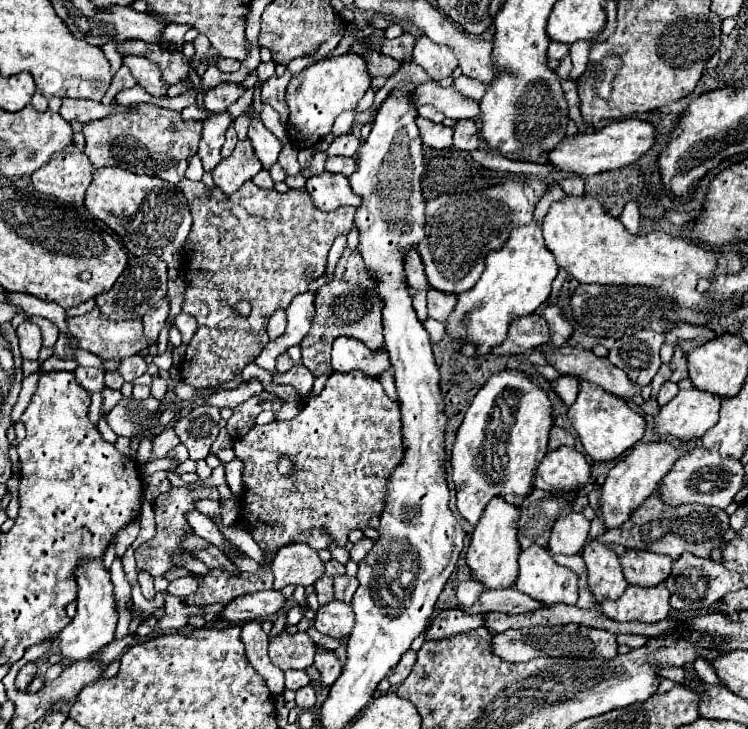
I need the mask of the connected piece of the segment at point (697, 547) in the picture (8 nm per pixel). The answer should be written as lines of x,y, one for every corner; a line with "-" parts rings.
656,492
632,514
632,518
620,528
620,530
606,530
598,540
604,544
622,544
624,548
634,550
648,550
656,554
666,554
672,560
678,560
684,552
692,552
694,556
710,556
710,550
720,548
724,532
730,528
728,514
720,508
706,508
706,506
664,506
660,498
656,498

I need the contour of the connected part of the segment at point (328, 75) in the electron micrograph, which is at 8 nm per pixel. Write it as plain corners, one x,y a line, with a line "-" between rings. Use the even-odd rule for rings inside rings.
358,54
324,58
314,64
308,64
302,72
294,74
286,88
286,104
290,110
286,130
292,146
302,150
320,142
332,130
332,124
338,114
354,110
358,106
358,100
366,94
370,82
372,76
366,68
364,58

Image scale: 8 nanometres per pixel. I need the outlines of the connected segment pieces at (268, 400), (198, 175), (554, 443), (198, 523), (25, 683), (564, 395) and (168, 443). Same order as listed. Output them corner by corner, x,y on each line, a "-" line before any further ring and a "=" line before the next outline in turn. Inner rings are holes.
262,392
260,396
254,396
250,400
246,400
244,404
234,408
234,414
230,416
230,420
226,422
226,430
232,436
232,440
238,440
242,436
248,434
248,430
256,424
256,416
262,410
270,410
272,402
276,400
276,396
=
196,153
189,159
189,165
185,172
185,177
192,181
200,181
204,174
204,169
202,166
202,162
=
552,426
550,440
548,440
548,450
556,450
560,446
574,446
574,438
566,430
562,430
558,426
=
190,510
186,514
186,522
188,522
188,526
192,528
194,534
198,534
200,538
204,538
210,544
214,544
214,546
218,546
218,548
224,550
224,536
220,534
220,530
216,528
216,524
206,514
200,514
198,510
=
26,664
24,668
20,668
20,672
16,676
16,690
26,692
34,676
36,676
36,664
=
558,376
554,382
552,382
552,390
560,396
560,400
570,406
574,400
576,400
576,394
578,394
578,384
580,380
576,376
=
172,426
164,428
164,430
152,440
152,458
154,458
154,460
166,458
166,454
168,454
170,450
174,450
178,444
180,444
180,440
172,434

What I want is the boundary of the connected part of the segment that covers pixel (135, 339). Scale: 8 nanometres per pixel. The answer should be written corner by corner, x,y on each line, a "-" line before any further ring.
98,308
86,312
84,316
70,318
68,320
68,330
78,340
80,348
84,348
84,350
88,350
88,352
92,352
92,354
96,354
100,358
126,358
126,356
134,356
140,350
150,348
152,344
156,344
156,340
144,338
144,334
142,334
142,318
112,322
106,316
102,316

